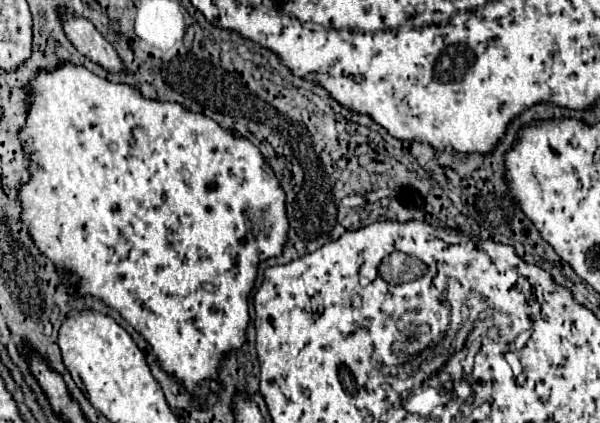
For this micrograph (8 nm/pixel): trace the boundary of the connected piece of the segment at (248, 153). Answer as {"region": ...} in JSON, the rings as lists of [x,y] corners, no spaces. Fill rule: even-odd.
{"region":[[[62,65],[52,73],[38,73],[38,77],[32,81],[28,121],[24,131],[20,131],[18,136],[24,147],[32,151],[31,179],[24,187],[20,187],[20,201],[24,203],[24,221],[28,223],[28,231],[32,231],[36,247],[40,247],[40,251],[44,251],[48,259],[60,263],[60,267],[72,269],[80,275],[80,293],[98,295],[106,305],[122,313],[122,317],[152,345],[152,351],[156,353],[160,363],[164,363],[164,371],[172,371],[172,375],[184,379],[188,387],[196,387],[196,391],[200,391],[200,397],[208,395],[208,389],[218,389],[218,383],[212,383],[210,377],[216,373],[222,353],[238,349],[246,339],[244,329],[248,325],[248,293],[256,279],[258,263],[268,257],[280,255],[288,233],[284,191],[280,189],[278,179],[266,165],[260,151],[256,151],[256,147],[248,139],[240,139],[230,131],[224,131],[218,123],[212,123],[212,119],[204,115],[192,115],[176,103],[158,103],[144,99],[130,85],[108,83],[96,77],[92,71],[76,65]],[[204,379],[208,379],[208,387],[200,387]]]}

